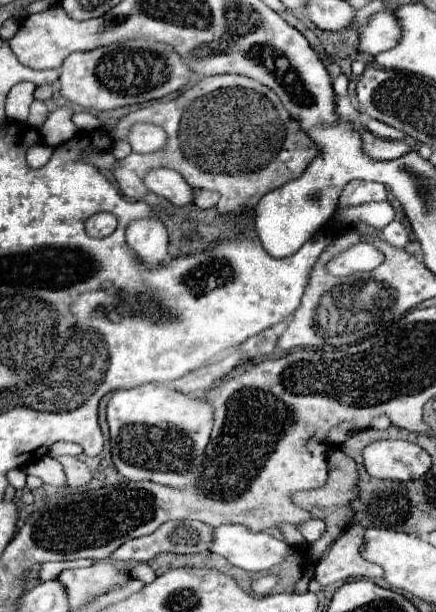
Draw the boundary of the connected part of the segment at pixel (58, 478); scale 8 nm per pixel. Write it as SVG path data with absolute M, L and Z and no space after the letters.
M43 456L37 462L27 464L23 470L29 476L41 478L45 484L51 484L51 486L63 486L65 484L63 466L59 462L55 462L51 456Z

